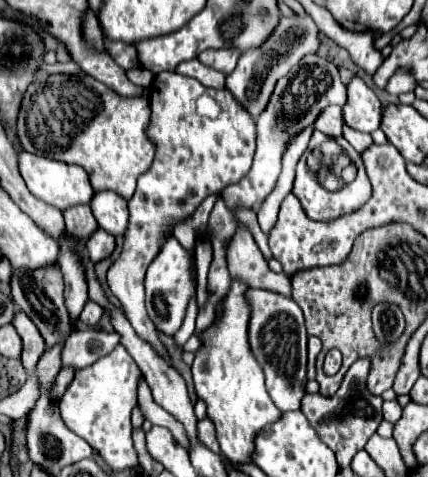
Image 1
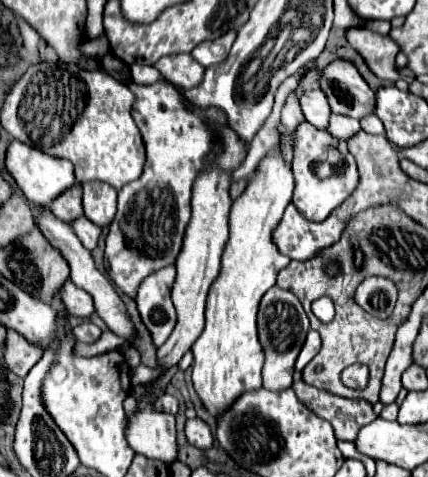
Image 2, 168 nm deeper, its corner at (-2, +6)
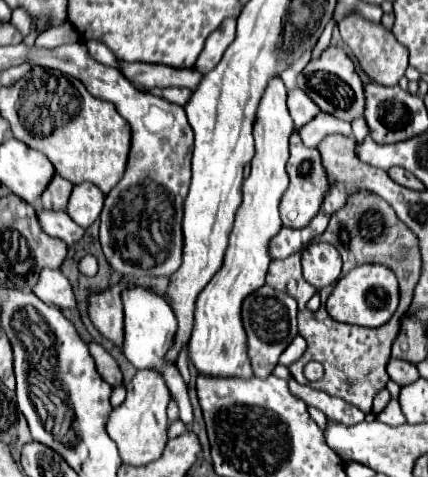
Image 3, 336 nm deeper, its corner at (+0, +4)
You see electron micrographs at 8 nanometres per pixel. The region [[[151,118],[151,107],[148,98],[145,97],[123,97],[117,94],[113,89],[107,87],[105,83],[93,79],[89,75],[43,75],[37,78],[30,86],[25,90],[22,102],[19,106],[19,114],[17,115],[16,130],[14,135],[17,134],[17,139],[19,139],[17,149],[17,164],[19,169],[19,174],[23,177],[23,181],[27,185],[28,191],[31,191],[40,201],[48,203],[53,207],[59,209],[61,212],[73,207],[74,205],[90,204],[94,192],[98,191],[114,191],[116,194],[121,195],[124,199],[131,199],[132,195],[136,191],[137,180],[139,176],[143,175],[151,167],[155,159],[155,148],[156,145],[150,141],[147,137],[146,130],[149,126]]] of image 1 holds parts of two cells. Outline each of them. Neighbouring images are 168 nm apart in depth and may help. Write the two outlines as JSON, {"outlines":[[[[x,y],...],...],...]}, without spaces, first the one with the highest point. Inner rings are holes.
{"outlines":[[[[43,75],[25,90],[17,115],[16,130],[19,149],[47,157],[62,163],[79,165],[89,176],[94,192],[114,191],[124,199],[131,199],[136,191],[137,180],[151,167],[155,159],[156,145],[147,137],[146,130],[151,118],[148,98],[123,97],[105,83],[89,75]]],[[[17,149],[17,164],[19,174],[23,177],[28,191],[31,191],[32,195],[40,201],[52,205],[61,212],[74,205],[90,204],[94,187],[91,187],[89,176],[83,167],[40,157],[34,155],[34,153],[27,153],[22,149]]]]}

